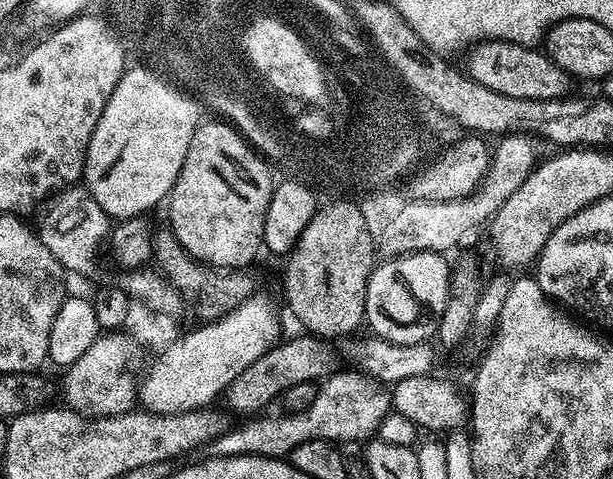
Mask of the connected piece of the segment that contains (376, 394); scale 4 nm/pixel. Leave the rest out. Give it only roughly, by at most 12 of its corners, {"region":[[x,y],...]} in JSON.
{"region":[[331,375],[317,400],[248,417],[209,447],[217,458],[286,459],[309,440],[370,439],[392,409],[382,382]]}

